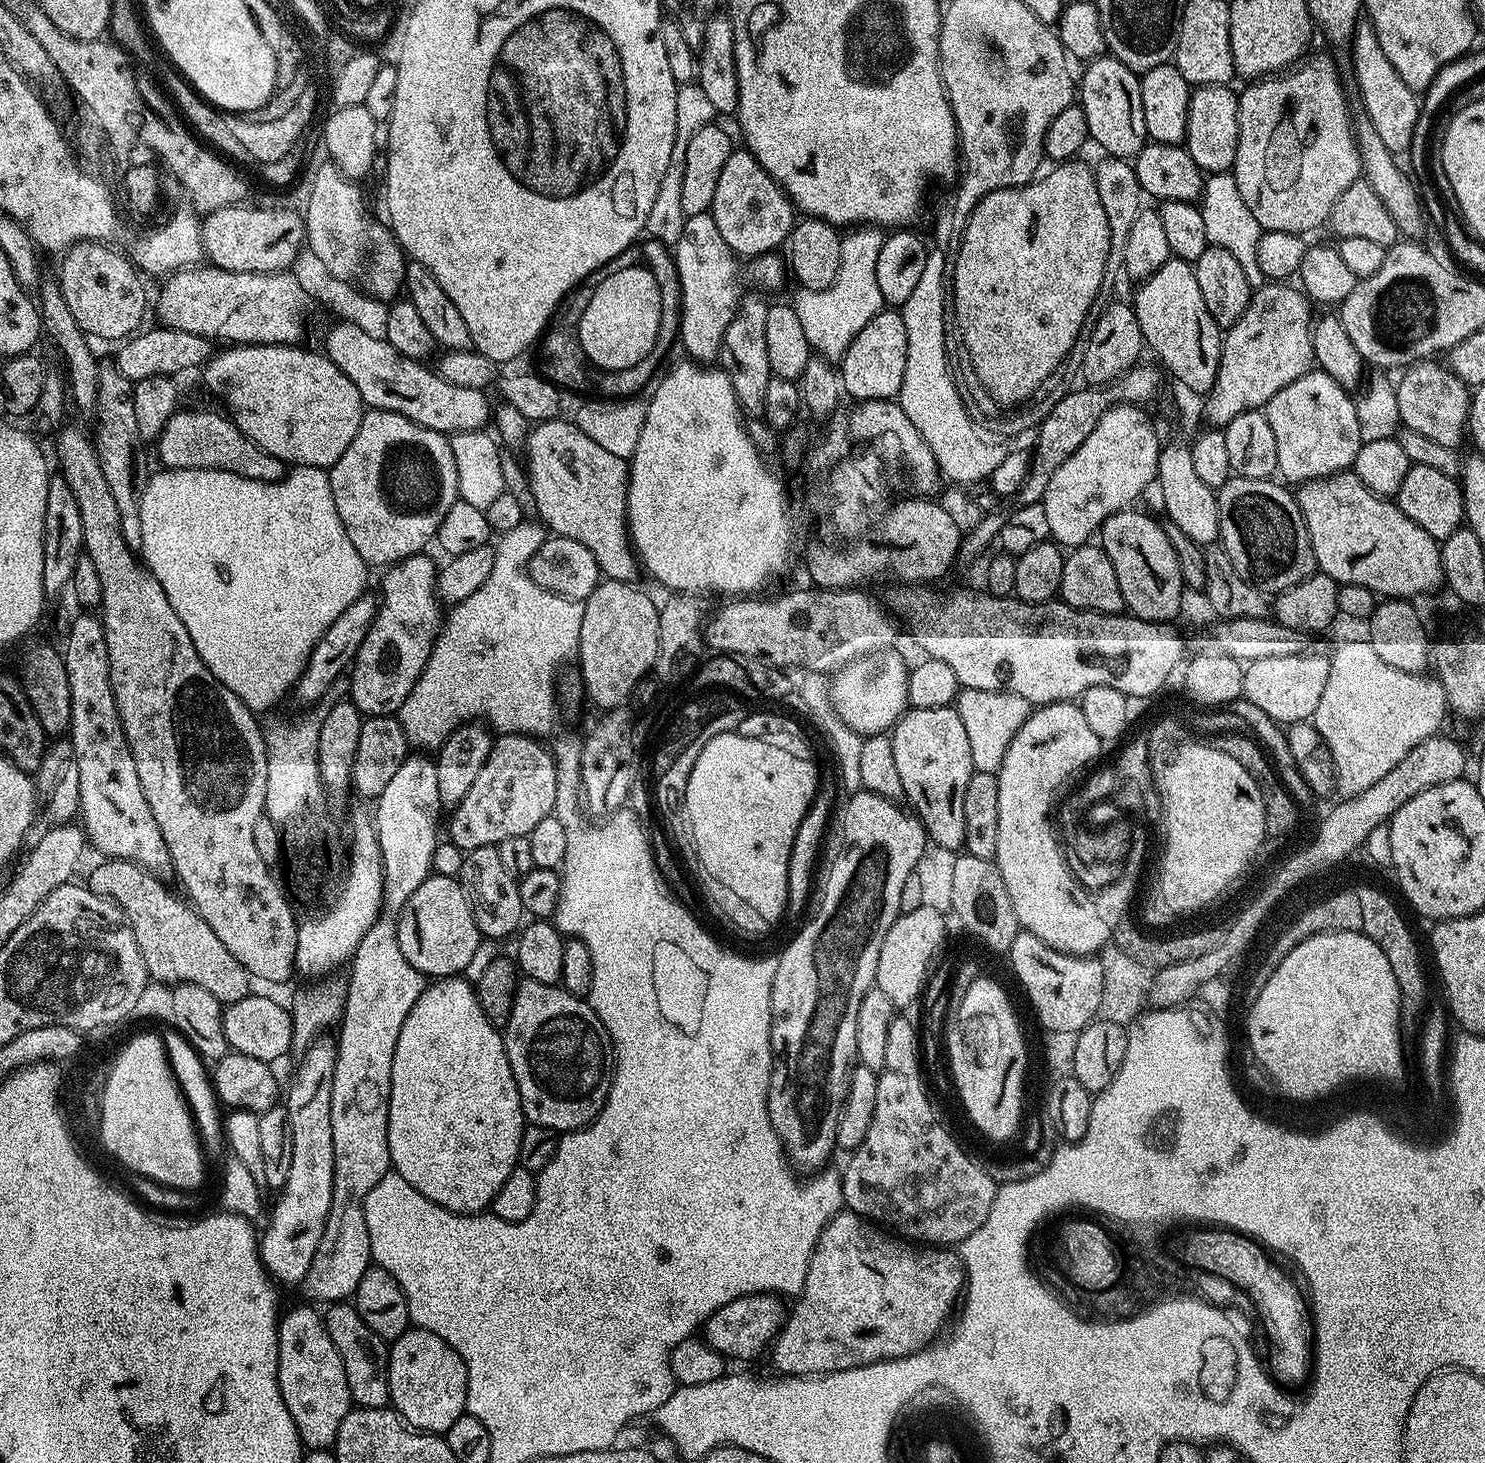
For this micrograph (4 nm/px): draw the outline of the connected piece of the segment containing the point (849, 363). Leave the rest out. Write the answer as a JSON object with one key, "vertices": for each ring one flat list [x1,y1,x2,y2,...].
{"vertices":[[881,310,877,316,870,318,862,330,850,342,850,346,838,361,840,382,845,393,853,396,853,401,862,400,896,400,902,390,903,374,906,369,906,358,908,357,908,339,906,338,906,325,901,313,896,310]]}

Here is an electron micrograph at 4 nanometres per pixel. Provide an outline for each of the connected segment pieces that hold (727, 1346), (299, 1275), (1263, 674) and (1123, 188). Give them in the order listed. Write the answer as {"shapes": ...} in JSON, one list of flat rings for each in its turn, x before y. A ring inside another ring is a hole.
{"shapes":[[[756,1292,752,1296,734,1298,734,1302,726,1302,710,1318,704,1322,702,1339,721,1356,732,1360,752,1360,769,1351,776,1335,784,1326,786,1304,779,1295,771,1292]],[[326,1036,316,1040,303,1055,299,1057,300,1065,296,1068,296,1073,292,1076,292,1085,287,1085,286,1096,288,1092,288,1101,286,1107,288,1110,288,1117,290,1118,290,1175,286,1177,284,1187,279,1189,276,1200,276,1205,272,1208,272,1217,268,1220,268,1225,265,1226,264,1232,262,1228,262,1235,259,1237,258,1243,260,1246,260,1261,264,1263,264,1271,272,1277,277,1285,296,1284,299,1285,305,1278,306,1274,312,1268,312,1263,316,1257,318,1250,318,1242,322,1242,322,1234,324,1227,328,1221,328,1215,332,1207,330,1206,330,1198,332,1197,332,1187,334,1186,334,1134,330,1126,330,1098,332,1097,332,1087,334,1086,334,1066,336,1065,336,1044,335,1041,326,1039]],[[1305,650,1298,654,1286,654,1284,658,1258,658,1247,661,1244,670,1243,699,1258,706,1270,719,1281,726,1303,724,1311,721,1322,690,1326,690,1326,678,1330,678,1331,659,1325,656,1311,656]],[[1104,158,1100,165,1098,163,1095,165,1094,171,1098,182,1098,194,1102,198,1102,206,1106,210,1106,222,1110,222,1112,245,1108,255,1108,269,1104,275,1104,284,1098,290,1098,294,1094,298,1092,308,1086,318,1086,334,1088,336,1094,334,1094,326,1098,322,1098,318,1107,310,1109,304,1113,303,1115,296,1112,295,1116,292,1116,279,1122,276,1121,269,1124,267,1126,237,1130,235,1130,229,1134,226,1134,218,1138,216,1142,207,1142,193,1138,182,1138,174,1127,159]]]}

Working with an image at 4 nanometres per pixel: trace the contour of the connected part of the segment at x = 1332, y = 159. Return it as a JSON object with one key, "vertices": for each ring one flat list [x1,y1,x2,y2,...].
{"vertices":[[1311,56,1291,70,1249,83,1252,85,1238,96,1238,150,1234,175,1242,202,1246,202,1250,214,1258,218,1265,232,1286,230,1308,234,1311,228,1331,217,1334,202,1338,202,1342,190,1362,176,1354,120,1351,115,1348,117,1348,100,1340,85,1340,72,1330,57]]}

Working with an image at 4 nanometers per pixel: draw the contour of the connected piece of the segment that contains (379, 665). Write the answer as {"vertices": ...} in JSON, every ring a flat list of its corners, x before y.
{"vertices":[[417,554,400,560,387,569,384,581,378,591,378,607,376,617,366,634,366,638,358,646,356,656,350,665,352,681,348,684,347,695,352,704,365,717,390,716,399,713,402,702,414,690,422,670,432,653,436,635,442,627,441,601,437,597,436,580,438,564,428,557,428,554]]}

